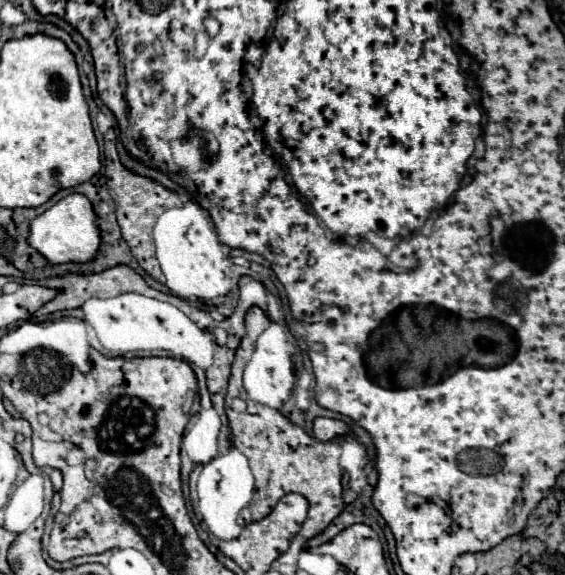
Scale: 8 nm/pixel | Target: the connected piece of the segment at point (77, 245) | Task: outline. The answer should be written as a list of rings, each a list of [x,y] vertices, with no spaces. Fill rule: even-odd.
[[[68,194],[66,198],[56,202],[50,210],[46,210],[44,214],[32,220],[28,242],[40,254],[44,254],[52,264],[88,262],[94,258],[100,244],[100,234],[94,220],[96,220],[96,214],[92,210],[90,200],[82,194]]]

